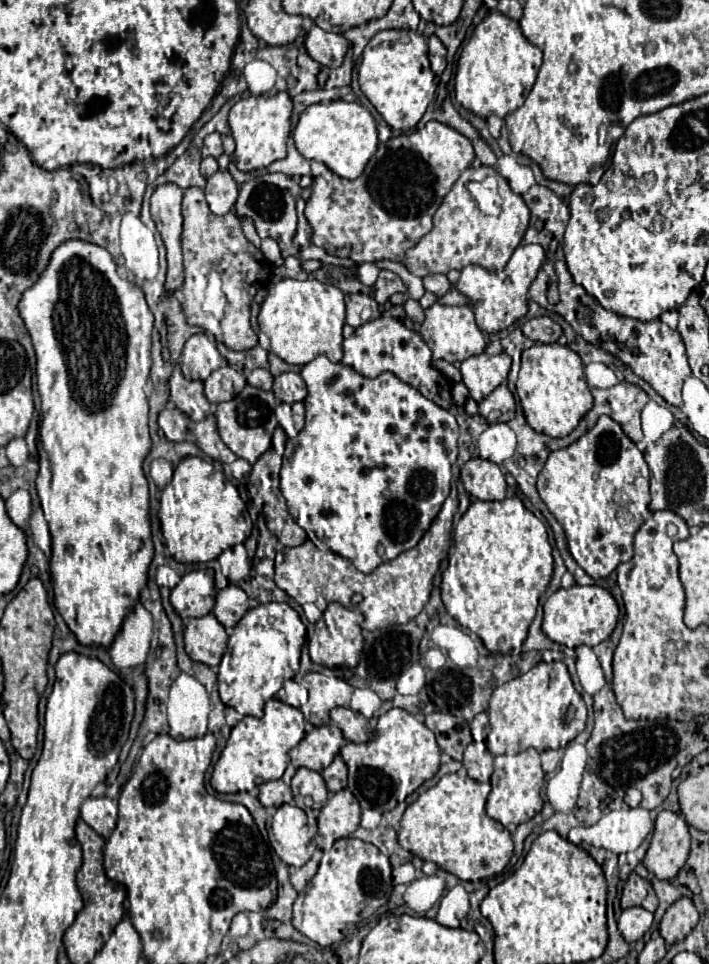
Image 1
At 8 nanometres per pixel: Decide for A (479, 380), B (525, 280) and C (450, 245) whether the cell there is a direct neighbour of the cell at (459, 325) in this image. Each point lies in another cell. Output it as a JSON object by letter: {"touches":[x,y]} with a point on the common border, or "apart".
{"A":{"touches":[473,355]},"B":{"touches":[474,319]},"C":"apart"}

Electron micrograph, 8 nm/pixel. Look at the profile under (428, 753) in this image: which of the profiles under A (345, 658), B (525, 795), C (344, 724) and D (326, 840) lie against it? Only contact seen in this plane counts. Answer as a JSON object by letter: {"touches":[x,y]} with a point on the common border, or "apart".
{"A":"apart","B":"apart","C":{"touches":[361,742]},"D":{"touches":[354,797]}}

